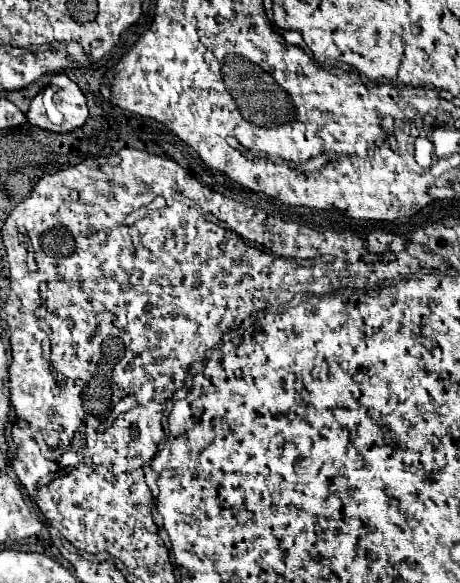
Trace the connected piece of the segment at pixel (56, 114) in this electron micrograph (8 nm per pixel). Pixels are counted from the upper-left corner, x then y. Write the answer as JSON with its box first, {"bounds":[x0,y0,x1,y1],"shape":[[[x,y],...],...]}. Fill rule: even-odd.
{"bounds":[26,74,88,132],"shape":[[[56,74],[52,82],[32,100],[26,112],[28,122],[50,132],[72,132],[88,118],[88,106],[82,90],[64,74]]]}

